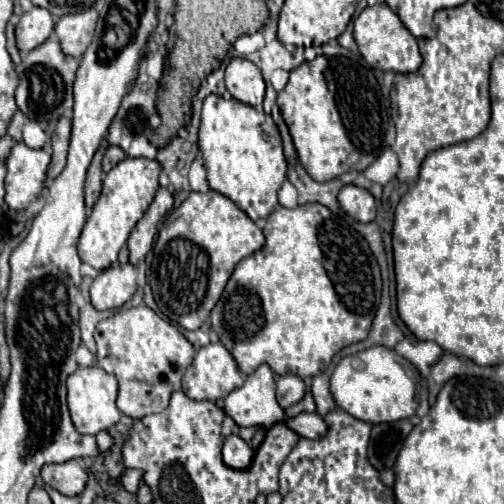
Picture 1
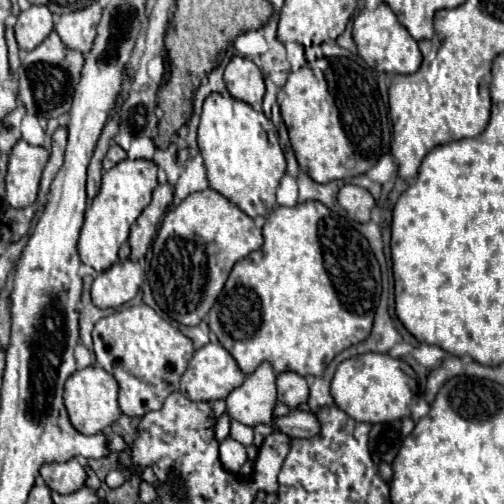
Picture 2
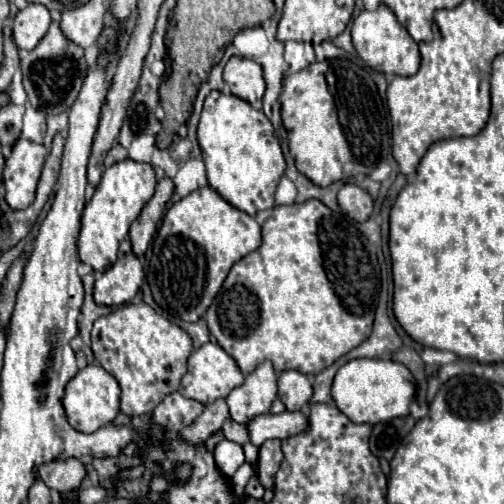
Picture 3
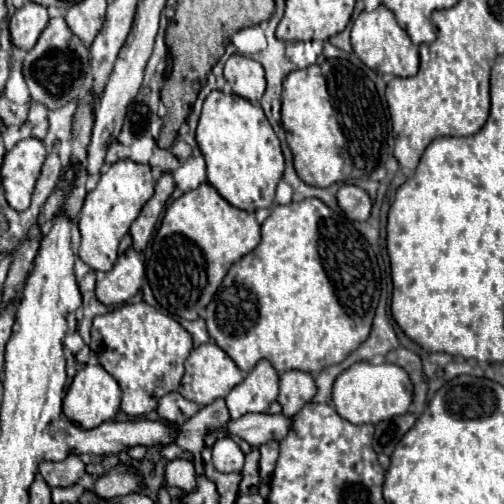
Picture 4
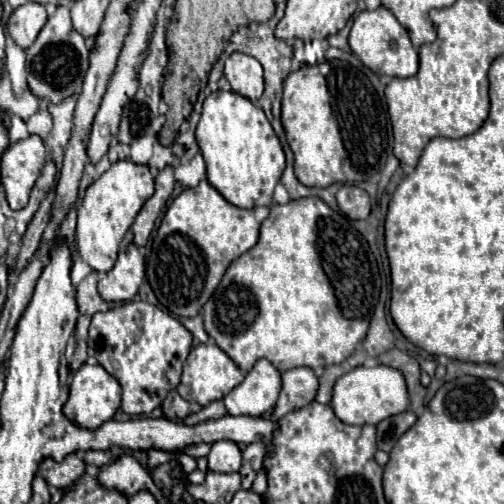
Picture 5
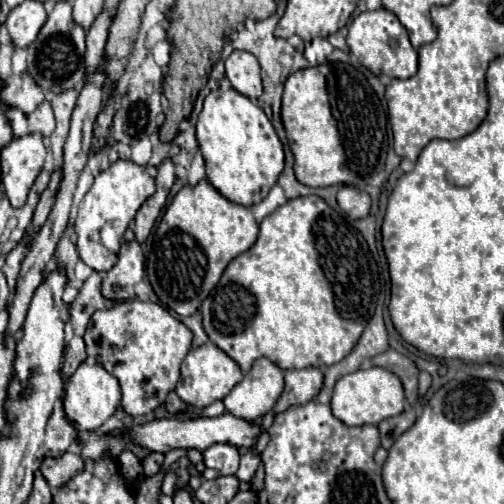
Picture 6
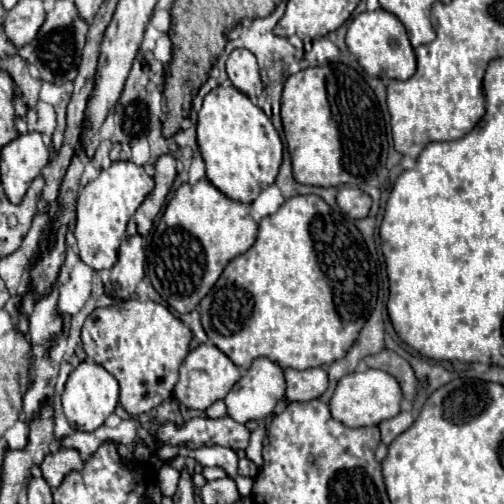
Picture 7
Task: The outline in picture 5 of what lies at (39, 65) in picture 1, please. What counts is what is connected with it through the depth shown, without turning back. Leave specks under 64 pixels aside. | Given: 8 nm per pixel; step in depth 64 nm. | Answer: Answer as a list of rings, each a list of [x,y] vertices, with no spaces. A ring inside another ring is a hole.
[[[58,6],[56,12],[48,18],[44,28],[40,30],[36,42],[26,50],[26,72],[28,72],[28,86],[36,96],[58,104],[60,100],[80,92],[80,84],[88,70],[88,48],[86,40],[80,32],[74,30],[70,20],[70,10],[66,6]]]

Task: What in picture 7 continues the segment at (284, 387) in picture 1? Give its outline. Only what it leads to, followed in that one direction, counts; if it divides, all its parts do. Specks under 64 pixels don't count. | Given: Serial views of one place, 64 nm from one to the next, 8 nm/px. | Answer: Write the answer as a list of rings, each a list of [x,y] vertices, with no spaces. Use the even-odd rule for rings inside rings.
[[[286,368],[286,398],[290,402],[308,402],[320,398],[328,388],[328,372],[324,368],[294,370]],[[260,424],[260,426],[252,432],[250,444],[248,444],[248,448],[246,448],[246,458],[252,460],[258,468],[260,468],[260,464],[262,464],[262,440],[264,440],[264,436],[266,436],[266,430],[264,430],[264,424]]]

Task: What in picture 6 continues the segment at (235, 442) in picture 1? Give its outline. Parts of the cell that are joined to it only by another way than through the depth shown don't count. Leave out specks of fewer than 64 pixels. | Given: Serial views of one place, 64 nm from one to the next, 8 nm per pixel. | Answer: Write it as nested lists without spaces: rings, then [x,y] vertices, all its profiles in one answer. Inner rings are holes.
[[[214,444],[202,452],[202,460],[208,468],[218,470],[220,474],[236,474],[240,454],[230,444]]]

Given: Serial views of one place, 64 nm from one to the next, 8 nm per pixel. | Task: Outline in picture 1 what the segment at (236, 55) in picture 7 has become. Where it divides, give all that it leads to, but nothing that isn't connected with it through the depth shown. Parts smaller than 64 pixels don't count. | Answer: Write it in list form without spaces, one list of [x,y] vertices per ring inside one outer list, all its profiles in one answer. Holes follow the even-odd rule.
[[[234,58],[228,66],[226,66],[226,88],[228,92],[244,102],[244,104],[250,104],[254,108],[260,108],[262,106],[262,100],[264,100],[264,78],[260,74],[260,70],[250,62],[250,60],[244,60],[244,58]]]

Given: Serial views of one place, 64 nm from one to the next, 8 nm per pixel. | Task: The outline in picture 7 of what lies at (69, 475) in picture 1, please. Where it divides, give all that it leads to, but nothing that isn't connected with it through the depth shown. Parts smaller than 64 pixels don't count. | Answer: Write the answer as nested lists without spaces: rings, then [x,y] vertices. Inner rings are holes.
[[[60,448],[56,452],[46,454],[44,462],[40,464],[40,470],[42,470],[44,480],[54,488],[64,480],[64,476],[68,472],[80,470],[82,466],[84,466],[84,462],[74,448]]]

